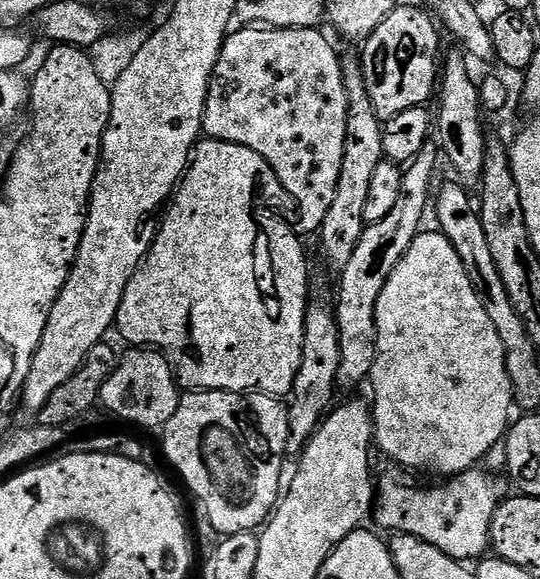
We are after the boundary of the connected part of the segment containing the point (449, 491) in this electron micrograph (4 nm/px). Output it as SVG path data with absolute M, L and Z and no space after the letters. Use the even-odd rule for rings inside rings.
M483 469L465 471L463 475L456 475L447 478L439 487L413 487L410 483L401 483L398 479L386 475L376 483L376 494L372 508L372 519L375 519L383 532L397 533L400 535L411 535L420 537L428 545L436 545L448 557L459 561L478 561L491 550L490 530L492 529L492 517L502 500L507 498L507 484L497 479L494 475L489 475Z

